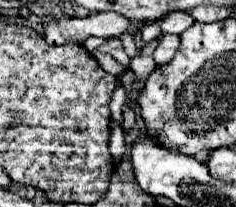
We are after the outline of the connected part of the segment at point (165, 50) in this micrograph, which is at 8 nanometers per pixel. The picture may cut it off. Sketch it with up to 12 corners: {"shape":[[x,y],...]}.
{"shape":[[162,35],[156,51],[156,63],[172,59],[180,47],[178,35]]}

